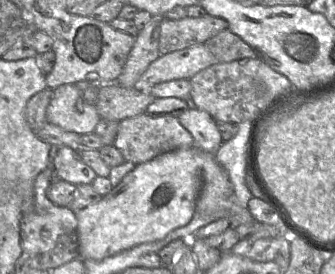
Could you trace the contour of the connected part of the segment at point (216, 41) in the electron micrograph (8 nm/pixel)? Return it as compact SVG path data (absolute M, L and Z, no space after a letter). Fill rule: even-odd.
M228 28L207 40L204 44L215 57L216 63L257 57L254 49Z

